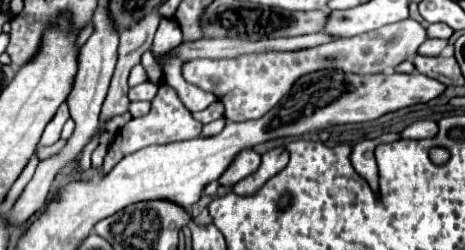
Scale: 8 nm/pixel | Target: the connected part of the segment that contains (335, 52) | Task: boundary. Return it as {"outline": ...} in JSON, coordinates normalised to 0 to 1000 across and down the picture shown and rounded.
{"outline":[[[875,72],[867,88],[832,96],[802,128],[785,128],[755,152],[725,152],[703,176],[652,200],[626,200],[626,208],[574,200],[574,208],[523,216],[510,232],[411,240],[394,256],[394,312],[406,336],[419,336],[462,376],[467,400],[480,408],[484,424],[488,480],[548,480],[574,456],[613,376],[622,376],[630,336],[656,296],[703,272],[755,296],[819,296],[862,256],[875,232],[875,216],[892,216],[897,192],[914,168],[914,152],[918,152],[914,112],[901,88]]]}

